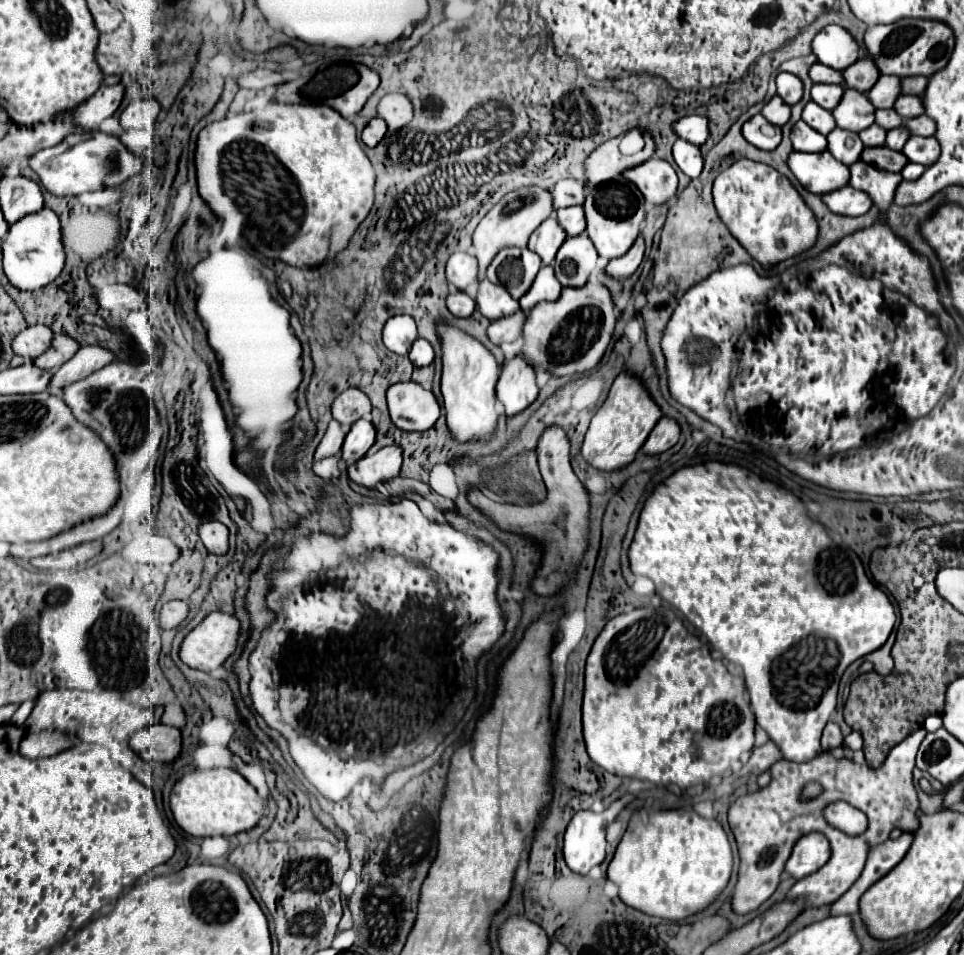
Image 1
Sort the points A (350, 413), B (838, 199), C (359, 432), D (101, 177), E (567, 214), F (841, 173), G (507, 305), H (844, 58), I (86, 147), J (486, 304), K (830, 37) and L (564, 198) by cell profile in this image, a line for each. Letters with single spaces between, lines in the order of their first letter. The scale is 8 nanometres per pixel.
A
B
C
D I
E
F
G J
H K
L

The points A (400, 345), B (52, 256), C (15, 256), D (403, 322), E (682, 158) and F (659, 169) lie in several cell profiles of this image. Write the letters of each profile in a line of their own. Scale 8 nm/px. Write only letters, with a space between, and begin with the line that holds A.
A D
B C
E
F

